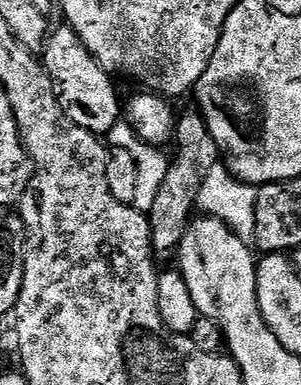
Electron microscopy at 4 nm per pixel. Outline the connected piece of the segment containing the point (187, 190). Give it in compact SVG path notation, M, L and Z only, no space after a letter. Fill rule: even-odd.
M191 110L177 117L173 139L178 140L178 149L175 150L168 170L164 174L164 182L160 182L160 190L156 194L156 202L152 202L152 210L148 214L150 221L150 244L154 248L155 257L173 257L178 247L182 245L182 239L186 229L192 223L192 217L196 212L200 186L204 186L204 178L208 178L208 170L212 170L214 164L219 163L220 153L216 146L216 138L208 130L202 113Z

